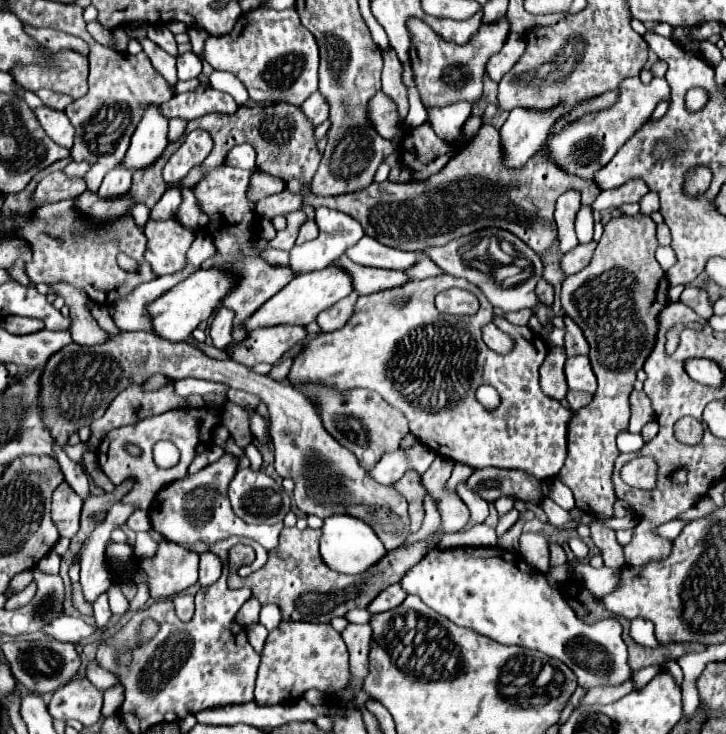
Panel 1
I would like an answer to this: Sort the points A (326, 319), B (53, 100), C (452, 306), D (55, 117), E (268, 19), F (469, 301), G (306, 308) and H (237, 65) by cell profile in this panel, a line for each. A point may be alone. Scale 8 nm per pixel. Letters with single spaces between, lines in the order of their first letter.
A
B
C F
D
E H
G

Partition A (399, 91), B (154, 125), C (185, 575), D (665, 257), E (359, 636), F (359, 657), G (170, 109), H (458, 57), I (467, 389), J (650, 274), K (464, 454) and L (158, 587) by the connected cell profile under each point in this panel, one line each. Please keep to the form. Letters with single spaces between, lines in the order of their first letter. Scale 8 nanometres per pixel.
A
B
C L
D
E F
G
H
I K
J

